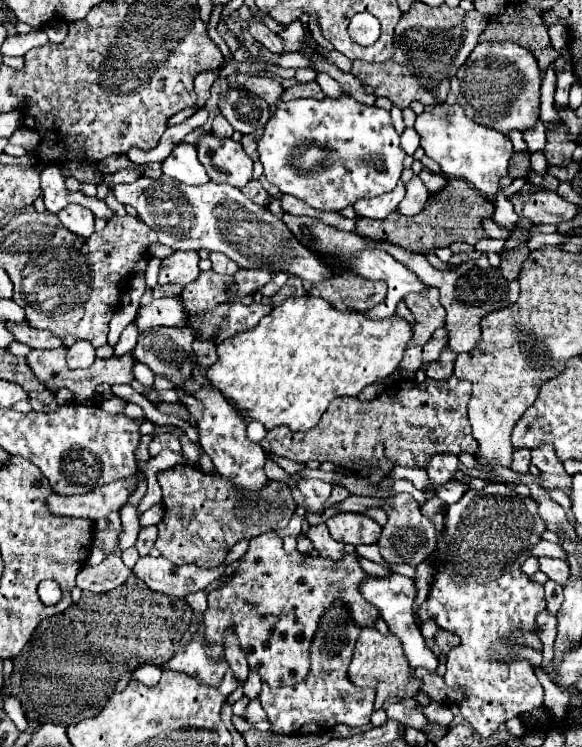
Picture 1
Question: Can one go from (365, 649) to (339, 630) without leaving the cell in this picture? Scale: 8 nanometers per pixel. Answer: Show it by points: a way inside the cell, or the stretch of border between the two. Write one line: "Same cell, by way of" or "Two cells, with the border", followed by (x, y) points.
Two cells, with the border (361, 630), (353, 650), (352, 660), (350, 665), (348, 665), (347, 674), (348, 679), (354, 685), (369, 687), (375, 691), (375, 710)

